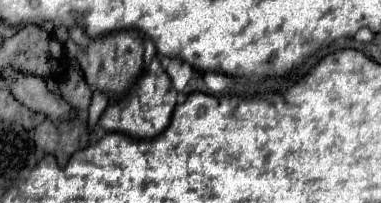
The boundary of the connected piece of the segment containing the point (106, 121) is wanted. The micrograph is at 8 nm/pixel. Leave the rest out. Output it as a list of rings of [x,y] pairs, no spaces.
[[[154,57],[150,69],[144,71],[144,75],[138,79],[136,87],[130,91],[130,95],[124,97],[120,103],[112,103],[102,113],[102,117],[96,125],[96,131],[100,137],[104,137],[108,133],[124,133],[134,139],[154,139],[154,137],[162,135],[166,131],[166,127],[170,125],[172,113],[176,109],[176,97],[178,97],[178,91],[174,89],[172,79],[162,69],[158,57]]]

